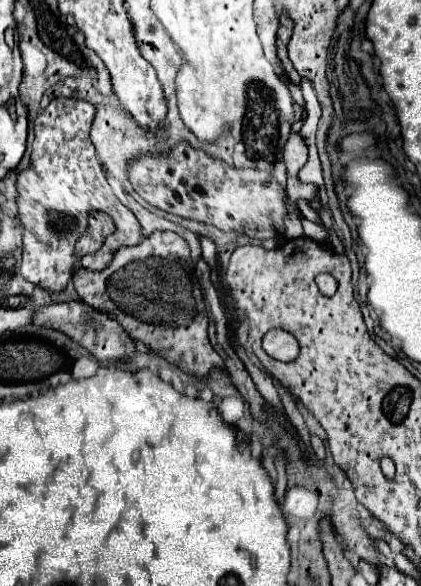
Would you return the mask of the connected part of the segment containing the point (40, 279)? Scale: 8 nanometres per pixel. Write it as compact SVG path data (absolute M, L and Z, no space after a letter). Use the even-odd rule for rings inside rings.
M53 98L49 102L49 106L45 110L41 110L37 114L37 118L33 120L35 140L33 140L31 164L29 164L29 168L19 172L19 176L17 176L17 208L19 208L19 220L23 224L23 228L25 228L21 274L23 274L23 278L27 282L31 282L31 284L35 284L39 288L45 288L49 292L57 292L57 290L63 290L67 286L67 282L71 280L71 268L73 266L81 266L81 268L87 268L87 270L103 270L105 266L109 266L109 262L113 260L113 254L119 248L135 246L135 244L139 244L143 240L141 226L135 220L133 212L127 210L117 200L111 186L107 184L107 178L105 178L103 166L101 166L101 162L97 158L95 146L89 140L89 128L91 128L93 114L95 114L95 108L85 100ZM93 210L107 212L115 220L117 230L113 235L109 236L109 242L105 242L93 256L75 258L73 256L73 246L85 234L87 216Z

